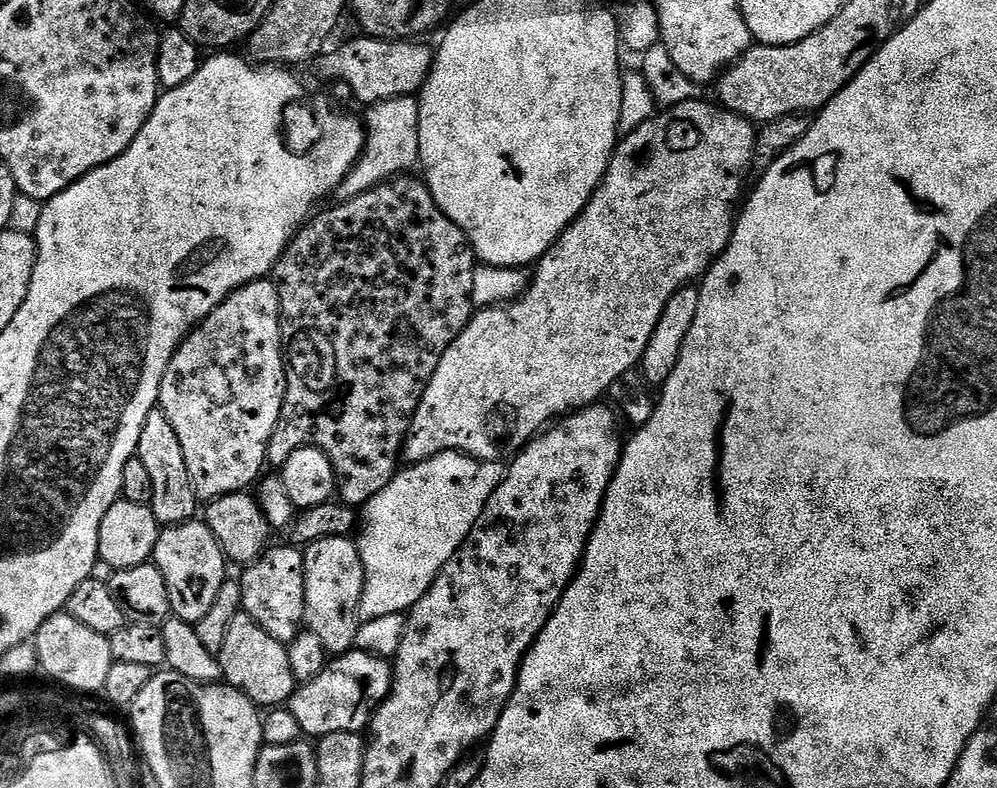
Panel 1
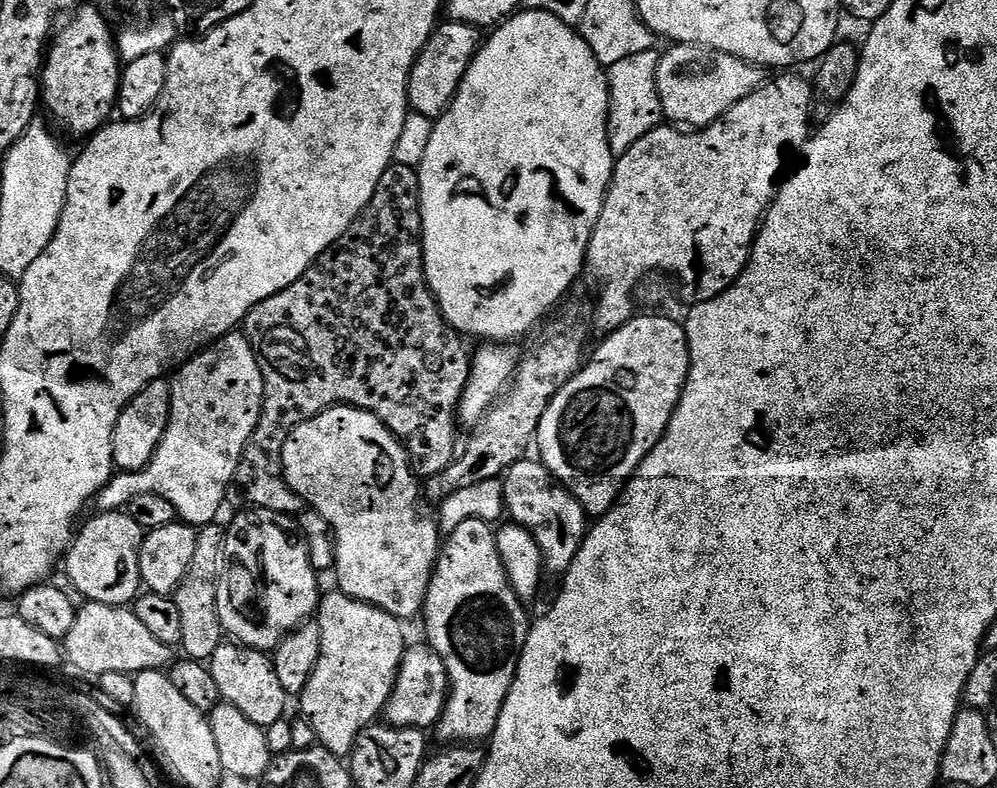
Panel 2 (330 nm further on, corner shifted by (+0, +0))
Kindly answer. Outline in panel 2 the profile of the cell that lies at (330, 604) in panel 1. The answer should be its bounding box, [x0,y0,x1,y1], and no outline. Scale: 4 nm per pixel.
[298,590,405,758]

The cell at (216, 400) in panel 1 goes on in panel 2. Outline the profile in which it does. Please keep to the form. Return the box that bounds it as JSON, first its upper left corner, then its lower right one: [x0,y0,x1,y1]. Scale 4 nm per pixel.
[94,331,264,524]

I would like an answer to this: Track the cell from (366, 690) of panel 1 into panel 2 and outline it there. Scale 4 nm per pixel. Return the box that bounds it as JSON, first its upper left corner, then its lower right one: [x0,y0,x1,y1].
[383,642,448,729]

